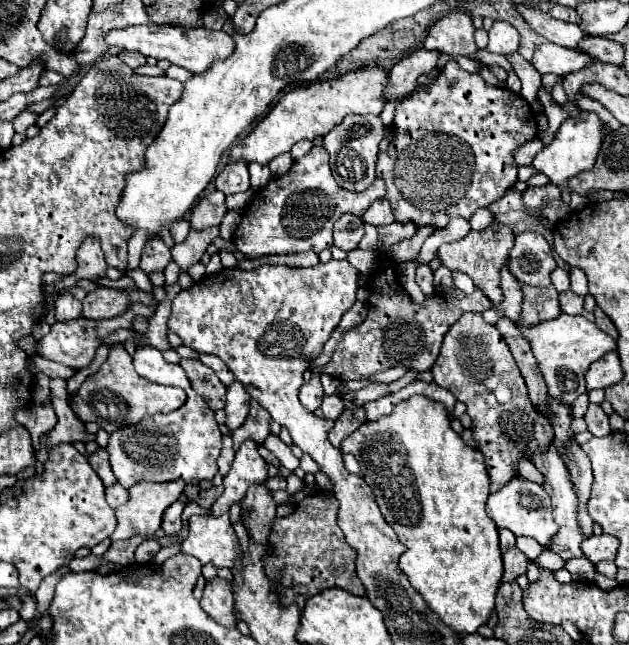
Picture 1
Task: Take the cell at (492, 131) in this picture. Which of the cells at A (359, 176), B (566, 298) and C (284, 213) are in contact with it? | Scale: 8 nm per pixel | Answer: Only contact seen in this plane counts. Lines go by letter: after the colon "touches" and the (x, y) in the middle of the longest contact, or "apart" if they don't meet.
A: touches (375, 165)
B: apart
C: touches (385, 185)

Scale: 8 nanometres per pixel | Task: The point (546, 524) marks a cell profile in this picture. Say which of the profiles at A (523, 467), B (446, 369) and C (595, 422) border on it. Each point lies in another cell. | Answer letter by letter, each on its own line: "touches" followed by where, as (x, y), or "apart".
A: touches (529, 479)
B: touches (503, 485)
C: apart

